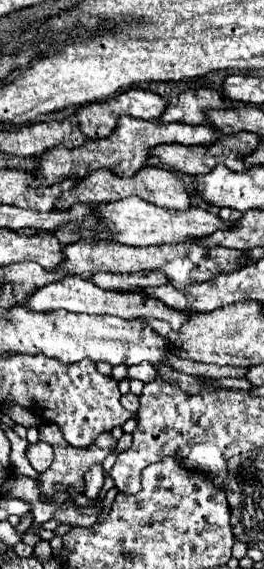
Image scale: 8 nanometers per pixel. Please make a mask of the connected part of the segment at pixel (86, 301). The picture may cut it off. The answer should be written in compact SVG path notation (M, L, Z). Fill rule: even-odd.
M63 277L59 281L53 281L41 289L37 289L25 303L27 307L31 307L33 311L55 311L55 309L67 309L67 311L75 311L75 313L89 313L89 315L115 315L121 319L139 319L139 317L157 317L167 321L173 329L179 329L189 315L175 311L175 309L167 309L161 301L155 299L147 299L141 297L137 293L119 293L119 291L103 291L97 285L93 285L87 279L81 277Z

